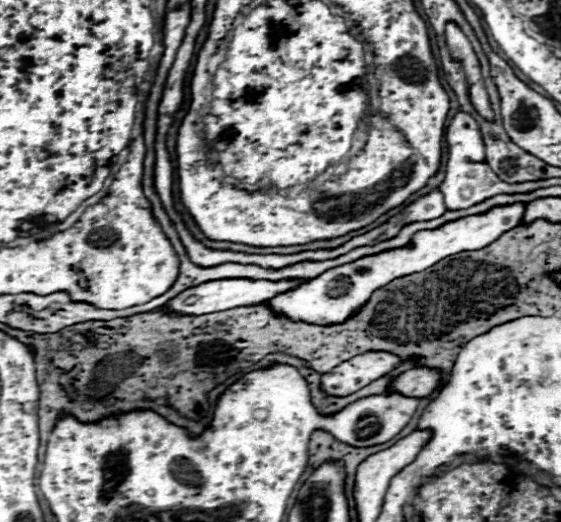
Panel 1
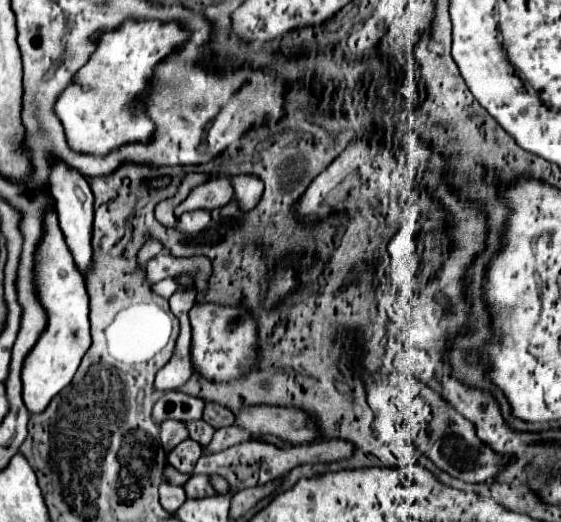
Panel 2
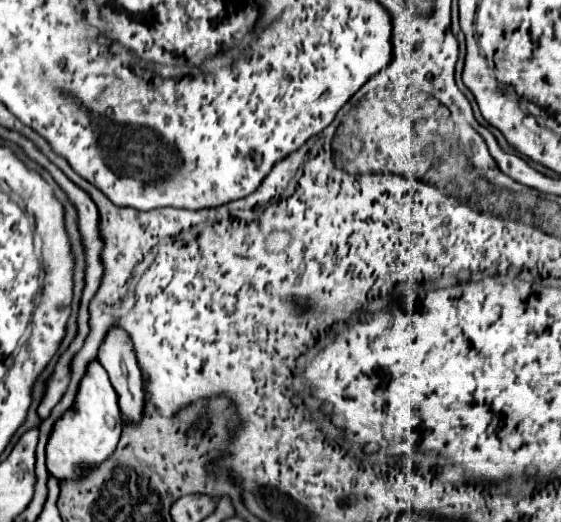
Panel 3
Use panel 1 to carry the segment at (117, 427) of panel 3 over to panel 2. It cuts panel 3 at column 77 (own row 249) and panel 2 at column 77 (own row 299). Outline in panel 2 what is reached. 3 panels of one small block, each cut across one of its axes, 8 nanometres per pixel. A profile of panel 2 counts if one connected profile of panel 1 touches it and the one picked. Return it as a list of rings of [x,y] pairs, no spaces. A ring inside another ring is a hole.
[[[50,210],[46,216],[46,234],[38,252],[38,298],[48,312],[48,326],[40,336],[38,344],[32,348],[24,360],[22,384],[24,384],[24,404],[32,414],[40,414],[48,408],[52,398],[72,382],[88,346],[90,338],[90,320],[88,320],[88,292],[84,278],[74,266],[72,254],[64,242],[62,230],[58,228],[56,212]]]

